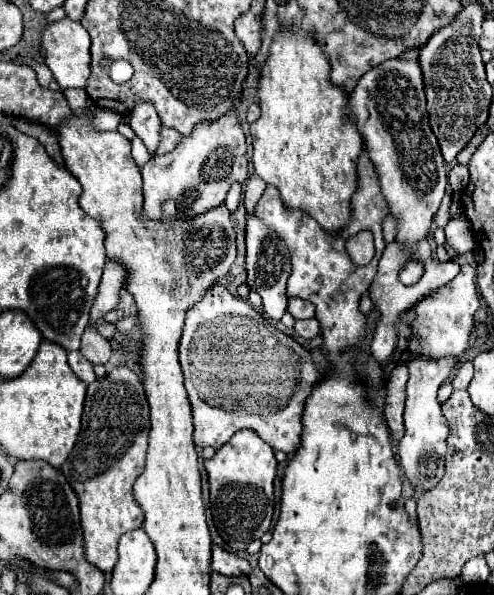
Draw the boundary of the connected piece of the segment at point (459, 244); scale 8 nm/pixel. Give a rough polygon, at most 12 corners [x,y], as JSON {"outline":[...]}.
{"outline":[[465,214],[443,230],[457,252],[473,250],[475,236]]}

